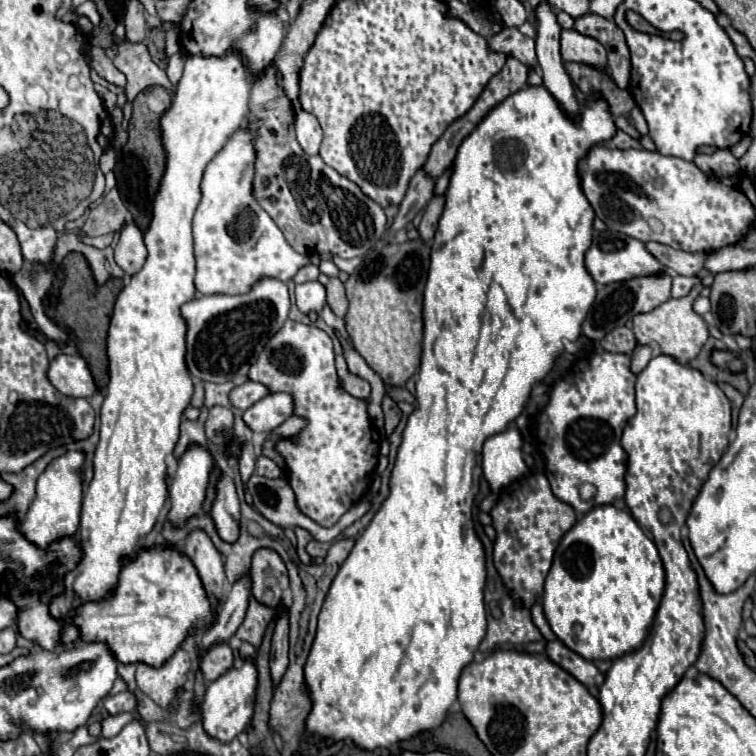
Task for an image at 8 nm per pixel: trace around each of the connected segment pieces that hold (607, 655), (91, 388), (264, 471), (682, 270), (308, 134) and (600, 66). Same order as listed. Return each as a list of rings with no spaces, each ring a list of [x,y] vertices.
[[[597,506],[583,514],[577,524],[561,538],[555,550],[553,566],[545,580],[541,606],[555,636],[581,654],[585,660],[615,660],[629,650],[635,650],[645,640],[653,622],[655,610],[663,596],[665,570],[657,546],[645,536],[631,514],[615,506]]]
[[[59,354],[49,362],[49,370],[47,370],[47,378],[49,382],[65,396],[81,396],[87,398],[91,394],[97,392],[91,372],[85,364],[85,360],[75,354]]]
[[[257,456],[257,474],[265,476],[265,478],[279,478],[281,468],[275,464],[275,460],[271,460],[267,456]]]
[[[649,242],[647,250],[669,270],[681,274],[681,276],[695,276],[707,260],[705,252],[697,252],[697,254],[689,254],[685,250],[675,250],[671,246],[659,244],[659,242]]]
[[[299,112],[295,118],[295,134],[297,134],[297,142],[299,146],[307,152],[307,154],[319,154],[319,146],[321,146],[321,126],[319,122],[307,114],[307,112]]]
[[[575,30],[561,32],[561,56],[565,62],[579,62],[597,70],[607,70],[605,48],[597,40],[583,36]]]

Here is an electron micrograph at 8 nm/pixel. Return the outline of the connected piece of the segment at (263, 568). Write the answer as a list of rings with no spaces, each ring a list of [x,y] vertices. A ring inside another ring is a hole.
[[[257,550],[251,562],[251,582],[253,582],[253,596],[277,608],[281,602],[283,590],[289,586],[287,568],[281,556],[275,550]]]

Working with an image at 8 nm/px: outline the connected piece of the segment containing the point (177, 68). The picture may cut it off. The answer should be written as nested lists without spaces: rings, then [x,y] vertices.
[[[177,52],[177,54],[173,54],[173,56],[169,58],[165,72],[167,72],[171,84],[177,84],[177,82],[179,82],[179,78],[181,78],[181,74],[183,74],[183,62],[185,62],[185,58],[187,58],[185,52]]]

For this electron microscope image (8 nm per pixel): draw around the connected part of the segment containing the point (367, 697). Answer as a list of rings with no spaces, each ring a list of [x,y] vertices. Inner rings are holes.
[[[527,86],[515,94],[511,94],[509,98],[505,98],[503,102],[499,102],[493,110],[487,112],[487,116],[475,126],[475,130],[461,142],[461,146],[457,148],[457,154],[455,154],[455,160],[451,164],[451,178],[449,178],[449,186],[445,190],[445,206],[443,206],[443,212],[441,212],[441,218],[439,218],[439,224],[437,224],[437,230],[435,230],[435,238],[433,238],[433,244],[431,244],[431,266],[429,266],[429,278],[427,278],[427,286],[425,286],[425,302],[423,302],[423,322],[425,322],[425,334],[423,334],[423,354],[421,354],[421,368],[419,368],[419,378],[417,378],[417,392],[415,392],[415,398],[417,398],[417,410],[409,416],[407,420],[407,426],[403,430],[403,442],[399,446],[399,452],[397,452],[397,462],[395,462],[395,468],[393,468],[393,474],[391,474],[391,492],[387,496],[387,500],[383,502],[381,510],[375,512],[371,524],[365,528],[365,532],[359,536],[359,540],[355,542],[351,554],[347,556],[347,560],[343,562],[341,570],[337,572],[329,592],[327,592],[327,598],[325,598],[325,604],[323,604],[323,610],[319,614],[319,626],[317,626],[317,636],[315,636],[315,642],[313,642],[313,648],[311,648],[311,654],[307,658],[307,664],[305,664],[305,682],[311,690],[311,700],[313,700],[313,710],[307,718],[307,728],[319,736],[325,736],[329,738],[329,742],[335,742],[335,740],[345,740],[345,738],[351,738],[357,746],[361,748],[367,748],[367,750],[373,750],[373,748],[387,748],[399,740],[409,740],[411,736],[419,734],[419,732],[425,732],[425,730],[433,730],[437,726],[441,726],[441,722],[445,720],[445,714],[447,710],[451,708],[451,704],[457,700],[457,682],[459,682],[459,676],[461,676],[461,670],[473,662],[475,658],[475,652],[485,636],[485,628],[487,628],[487,622],[485,622],[485,604],[483,604],[483,586],[485,586],[485,554],[483,554],[483,546],[475,534],[475,528],[473,528],[473,522],[471,522],[471,506],[473,506],[473,498],[479,490],[479,476],[481,476],[481,446],[483,442],[497,434],[497,432],[503,432],[505,426],[509,422],[513,422],[527,398],[529,398],[529,390],[535,382],[539,382],[551,368],[553,368],[553,362],[555,362],[555,356],[563,350],[563,344],[567,340],[575,342],[581,334],[581,324],[587,316],[587,310],[589,306],[593,304],[595,300],[595,282],[593,278],[589,276],[589,272],[585,270],[585,264],[583,264],[583,256],[585,256],[585,250],[591,246],[591,232],[593,232],[593,210],[585,198],[585,194],[581,192],[581,186],[579,186],[579,176],[577,176],[577,162],[579,158],[583,158],[587,154],[587,150],[593,146],[593,144],[601,144],[605,140],[609,140],[611,136],[615,134],[615,124],[613,124],[613,116],[609,112],[609,106],[605,100],[589,100],[587,106],[583,106],[583,112],[581,112],[581,122],[575,124],[573,120],[569,120],[563,110],[559,108],[559,104],[555,102],[555,98],[545,90],[545,86]]]

